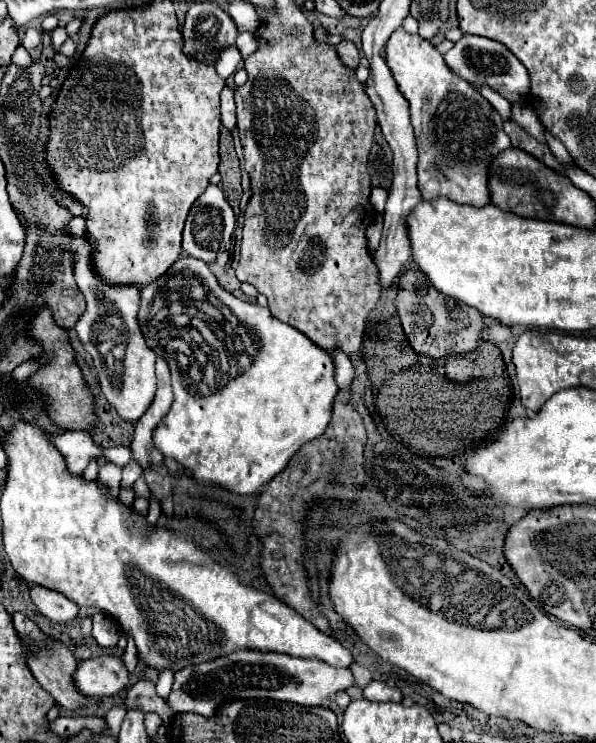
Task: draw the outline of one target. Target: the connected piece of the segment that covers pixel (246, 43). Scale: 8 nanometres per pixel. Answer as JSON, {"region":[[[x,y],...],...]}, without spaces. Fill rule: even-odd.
{"region":[[[239,33],[239,37],[237,37],[237,47],[239,47],[239,51],[241,51],[243,57],[249,57],[249,55],[257,49],[255,35],[253,35],[253,33]]]}

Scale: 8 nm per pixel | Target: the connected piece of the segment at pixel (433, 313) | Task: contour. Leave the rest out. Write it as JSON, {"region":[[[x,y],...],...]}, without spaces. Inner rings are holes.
{"region":[[[407,271],[399,279],[399,295],[395,297],[397,313],[403,325],[403,331],[411,343],[411,347],[419,355],[429,357],[449,357],[449,355],[461,355],[475,351],[481,343],[481,333],[485,329],[483,315],[475,311],[473,307],[453,301],[451,297],[445,297],[439,293],[423,273],[419,271]]]}

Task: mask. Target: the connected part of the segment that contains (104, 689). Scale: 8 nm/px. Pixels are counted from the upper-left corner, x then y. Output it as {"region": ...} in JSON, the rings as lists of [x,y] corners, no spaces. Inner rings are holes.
{"region":[[[117,657],[85,659],[73,673],[73,683],[81,695],[115,695],[129,683],[129,673]]]}

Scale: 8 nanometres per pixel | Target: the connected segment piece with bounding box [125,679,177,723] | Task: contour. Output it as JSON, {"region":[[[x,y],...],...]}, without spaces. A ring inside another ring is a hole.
{"region":[[[147,679],[137,681],[137,683],[129,689],[125,703],[127,703],[127,709],[131,709],[131,707],[141,707],[141,709],[147,711],[147,713],[155,711],[155,713],[161,715],[161,719],[163,719],[165,723],[171,723],[173,717],[177,715],[177,713],[171,709],[171,705],[167,705],[167,699],[157,695],[155,683],[153,683],[153,681],[147,681]]]}

